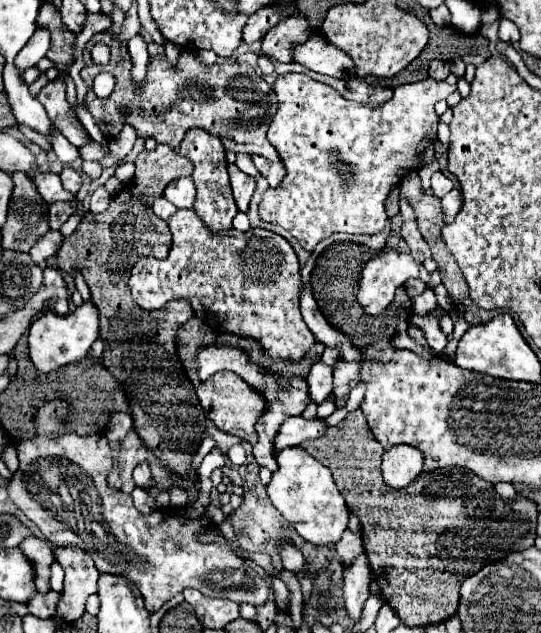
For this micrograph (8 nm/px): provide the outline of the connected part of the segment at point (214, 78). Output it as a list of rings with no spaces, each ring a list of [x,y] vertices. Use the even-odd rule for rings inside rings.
[[[108,32],[94,34],[84,50],[86,68],[80,70],[82,80],[88,86],[84,108],[94,116],[100,132],[106,140],[112,140],[120,134],[122,126],[130,124],[136,128],[138,136],[154,138],[160,144],[168,144],[170,148],[178,148],[186,130],[202,128],[212,136],[218,136],[226,150],[258,154],[268,158],[270,162],[278,160],[278,152],[266,140],[266,130],[278,110],[278,100],[274,90],[256,74],[256,70],[242,62],[228,60],[224,64],[202,64],[196,56],[188,52],[180,52],[180,60],[176,66],[170,66],[166,58],[150,60],[150,70],[146,78],[146,90],[142,90],[142,98],[134,98],[134,86],[130,84],[130,54],[126,46],[118,40],[110,38]],[[96,42],[104,42],[110,48],[108,64],[94,64],[90,50]],[[98,72],[110,72],[116,78],[116,88],[108,98],[98,98],[92,90],[92,80]]]

